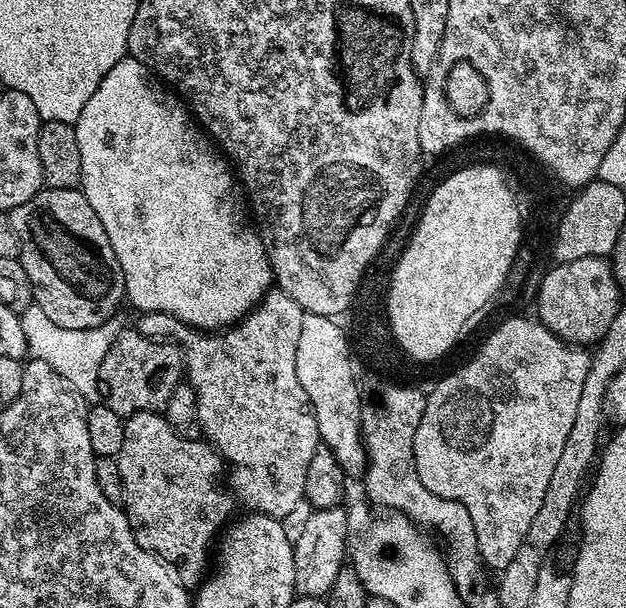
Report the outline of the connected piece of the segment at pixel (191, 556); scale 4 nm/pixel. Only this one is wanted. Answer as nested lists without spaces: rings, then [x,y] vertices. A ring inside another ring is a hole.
[[[151,411],[149,413],[134,413],[132,416],[125,418],[125,425],[123,427],[123,442],[120,446],[120,451],[116,456],[118,466],[120,467],[120,479],[122,480],[122,495],[124,498],[124,512],[130,529],[134,533],[136,543],[144,551],[156,554],[159,559],[164,562],[172,570],[178,582],[187,587],[194,587],[203,580],[206,569],[206,556],[211,556],[212,546],[216,541],[216,534],[231,520],[234,505],[236,501],[233,496],[225,488],[218,486],[218,476],[223,476],[224,462],[222,456],[219,455],[218,450],[213,445],[207,443],[202,439],[191,439],[182,437],[167,423],[165,416],[161,412]]]

